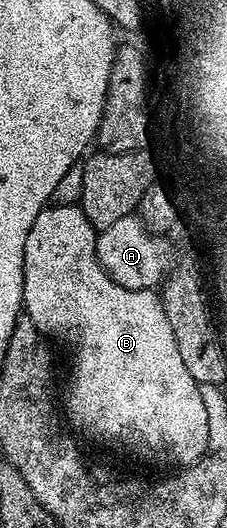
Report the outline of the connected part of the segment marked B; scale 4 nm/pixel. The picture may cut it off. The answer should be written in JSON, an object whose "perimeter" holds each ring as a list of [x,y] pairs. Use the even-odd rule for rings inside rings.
{"perimeter":[[[55,202],[37,214],[33,227],[25,238],[23,251],[23,312],[26,319],[31,320],[35,329],[43,333],[48,341],[60,340],[71,351],[71,381],[67,384],[67,416],[71,419],[70,427],[80,428],[85,435],[92,436],[103,444],[120,444],[132,457],[143,452],[143,456],[152,456],[155,460],[173,460],[179,466],[196,464],[209,452],[209,417],[205,414],[205,402],[201,402],[200,384],[193,378],[193,374],[189,374],[189,370],[185,370],[185,362],[181,362],[177,338],[173,338],[173,326],[169,326],[169,318],[165,318],[162,299],[151,290],[138,292],[125,286],[117,286],[117,282],[109,278],[97,258],[96,235],[97,230],[91,225],[89,218],[85,218],[78,203]]]}

